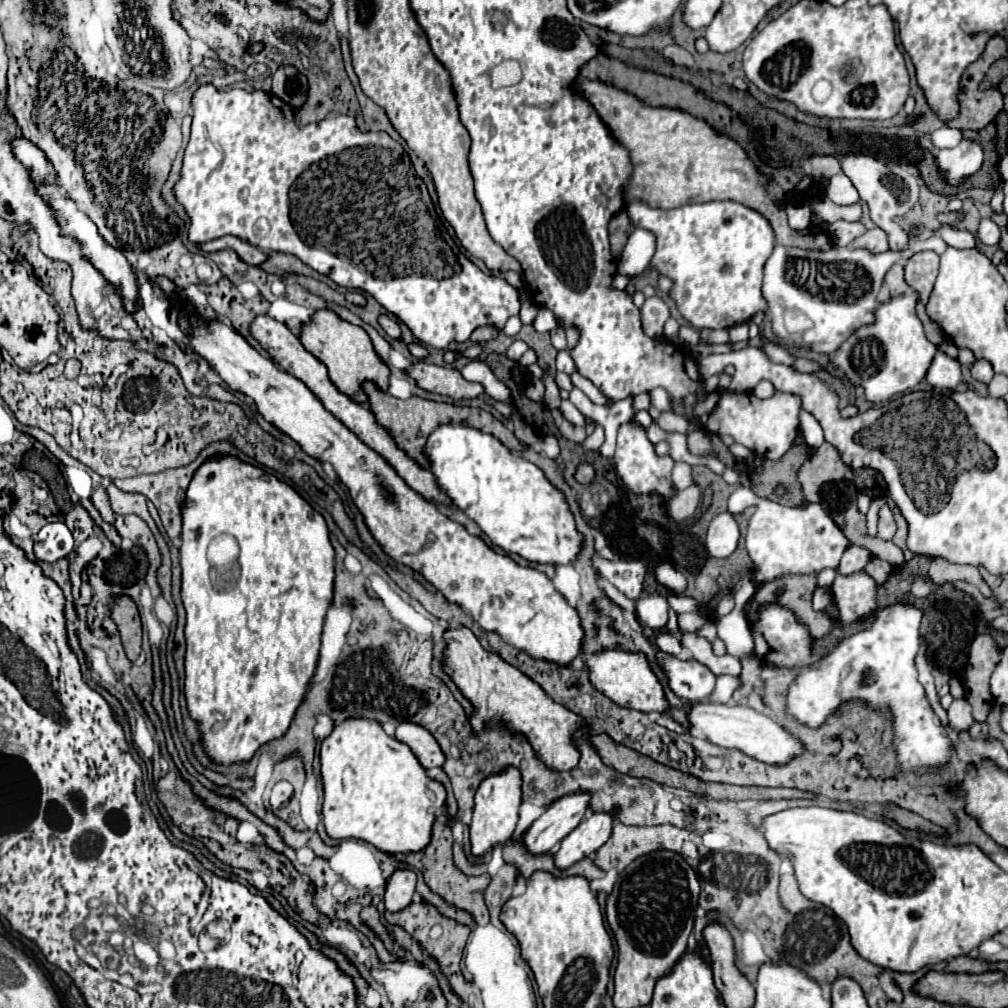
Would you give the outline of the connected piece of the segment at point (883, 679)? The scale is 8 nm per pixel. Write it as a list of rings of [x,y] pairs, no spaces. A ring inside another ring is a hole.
[[[892,604],[876,614],[874,624],[868,630],[856,632],[850,638],[842,640],[820,664],[820,668],[806,668],[788,690],[788,712],[802,724],[816,728],[830,716],[840,702],[862,698],[870,702],[874,708],[890,708],[894,716],[894,732],[896,732],[896,748],[898,762],[902,770],[938,770],[950,756],[952,742],[948,734],[942,730],[936,714],[930,710],[922,684],[918,682],[918,672],[914,666],[914,656],[918,652],[918,636],[920,636],[920,620],[922,612],[914,604]]]

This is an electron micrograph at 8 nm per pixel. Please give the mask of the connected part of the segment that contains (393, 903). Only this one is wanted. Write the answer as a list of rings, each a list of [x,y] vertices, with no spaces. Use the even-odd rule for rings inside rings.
[[[408,868],[396,870],[386,882],[386,910],[398,912],[412,902],[416,890],[416,874]]]

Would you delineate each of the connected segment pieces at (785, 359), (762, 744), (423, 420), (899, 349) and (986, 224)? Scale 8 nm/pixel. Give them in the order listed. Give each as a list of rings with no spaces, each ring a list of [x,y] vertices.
[[[766,344],[764,350],[766,350],[766,354],[770,356],[770,360],[774,360],[774,362],[780,362],[780,364],[794,364],[794,356],[788,354],[784,346],[778,346],[778,344]]]
[[[696,704],[690,710],[690,722],[692,726],[700,728],[706,738],[722,748],[730,750],[742,750],[746,756],[766,762],[770,766],[788,766],[794,758],[800,758],[806,752],[806,746],[794,738],[786,728],[782,728],[778,722],[774,722],[770,716],[760,714],[758,710],[742,704]]]
[[[364,382],[362,390],[368,394],[370,398],[370,408],[378,420],[380,426],[388,428],[392,438],[396,440],[396,444],[408,454],[412,456],[422,468],[430,468],[430,460],[426,458],[426,450],[422,450],[422,446],[426,446],[426,438],[434,432],[434,426],[442,426],[442,424],[464,424],[464,426],[472,426],[472,428],[480,428],[482,432],[494,434],[504,446],[508,446],[512,452],[522,452],[524,444],[516,438],[516,434],[502,424],[500,420],[496,420],[490,412],[482,410],[482,408],[470,408],[470,406],[454,406],[454,404],[446,404],[446,402],[434,402],[434,400],[424,400],[418,396],[412,396],[408,400],[400,400],[390,396],[388,392],[378,390],[378,386],[374,386],[374,382]]]
[[[910,292],[910,294],[896,296],[886,304],[880,304],[876,310],[876,322],[872,326],[858,328],[840,346],[840,350],[834,352],[834,366],[842,368],[852,384],[862,386],[866,390],[866,398],[876,405],[888,402],[895,395],[902,394],[906,390],[914,388],[918,382],[922,382],[926,372],[928,372],[928,366],[936,354],[936,346],[926,338],[922,322],[916,316],[916,300],[918,300],[918,294]]]
[[[988,218],[980,222],[980,228],[978,228],[976,234],[978,234],[978,240],[982,244],[988,244],[988,246],[998,246],[1000,244],[1000,236],[1002,236],[998,224],[992,222],[992,220],[988,220]]]

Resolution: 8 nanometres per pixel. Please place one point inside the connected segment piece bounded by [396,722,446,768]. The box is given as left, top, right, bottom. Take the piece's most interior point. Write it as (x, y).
(421, 742)

